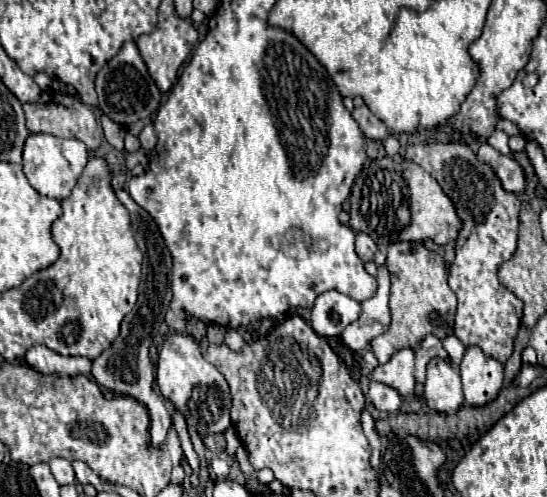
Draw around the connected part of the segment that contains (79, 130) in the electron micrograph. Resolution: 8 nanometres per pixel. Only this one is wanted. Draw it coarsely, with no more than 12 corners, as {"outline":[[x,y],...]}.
{"outline":[[44,91],[24,103],[30,133],[80,139],[90,151],[102,127],[78,97]]}

